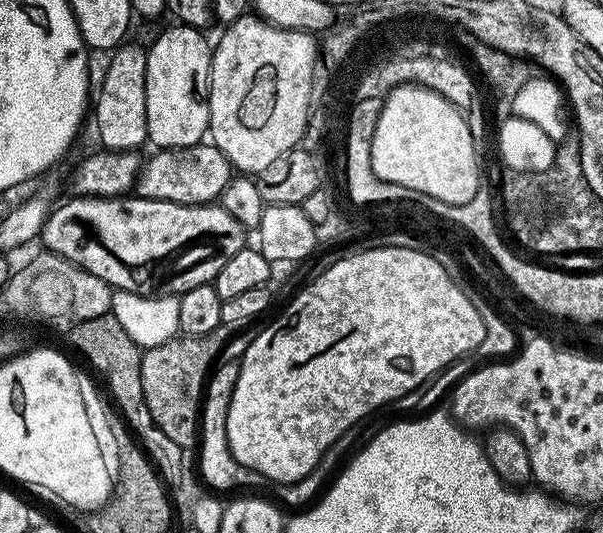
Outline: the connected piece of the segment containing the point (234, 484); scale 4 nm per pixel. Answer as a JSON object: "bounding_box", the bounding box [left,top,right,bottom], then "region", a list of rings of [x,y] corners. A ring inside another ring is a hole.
{"bounding_box":[196,360,264,494],"region":[[[237,360],[226,361],[209,374],[201,398],[200,436],[197,438],[196,454],[198,453],[198,469],[202,477],[219,494],[235,491],[258,491],[264,485],[264,479],[256,471],[244,467],[244,463],[236,463],[232,451],[228,447],[228,407],[232,403],[232,391],[236,387],[236,379],[240,375],[240,364]]]}

